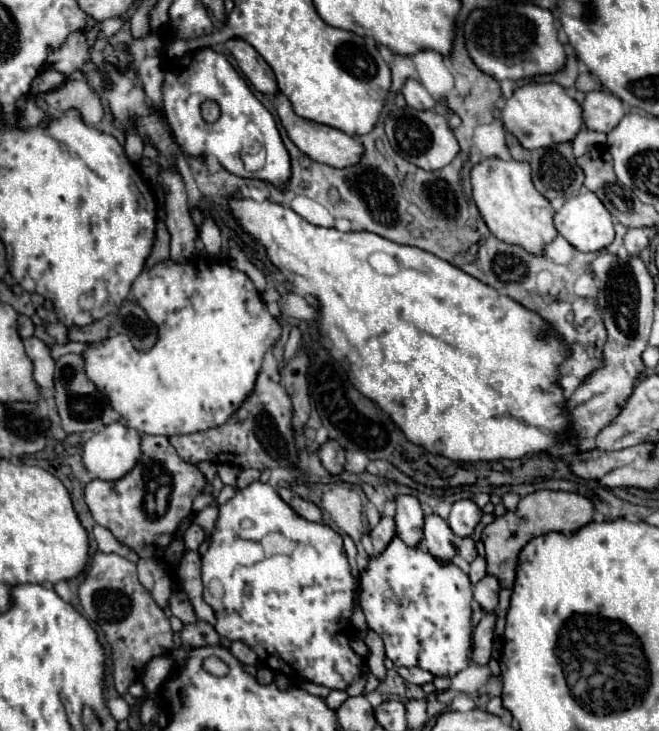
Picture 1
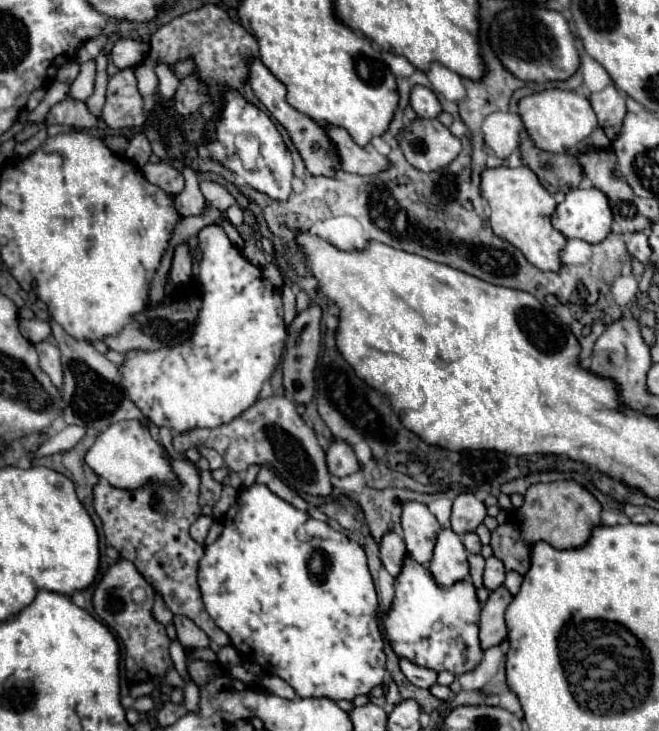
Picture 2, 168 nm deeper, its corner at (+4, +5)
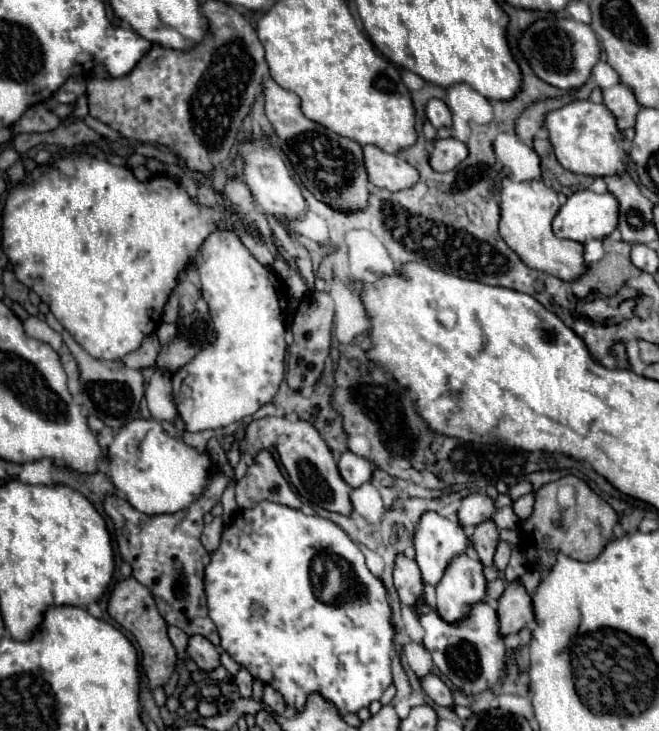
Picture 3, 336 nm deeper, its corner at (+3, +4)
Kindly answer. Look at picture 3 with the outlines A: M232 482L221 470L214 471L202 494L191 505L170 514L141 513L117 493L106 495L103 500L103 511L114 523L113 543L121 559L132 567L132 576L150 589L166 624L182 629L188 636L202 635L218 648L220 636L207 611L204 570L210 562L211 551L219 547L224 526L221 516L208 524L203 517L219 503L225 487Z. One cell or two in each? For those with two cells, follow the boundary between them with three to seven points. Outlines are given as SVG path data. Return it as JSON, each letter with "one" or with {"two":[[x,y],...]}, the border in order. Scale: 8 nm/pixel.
{"A":{"two":[[205,524],[200,533],[200,542],[210,552]]}}

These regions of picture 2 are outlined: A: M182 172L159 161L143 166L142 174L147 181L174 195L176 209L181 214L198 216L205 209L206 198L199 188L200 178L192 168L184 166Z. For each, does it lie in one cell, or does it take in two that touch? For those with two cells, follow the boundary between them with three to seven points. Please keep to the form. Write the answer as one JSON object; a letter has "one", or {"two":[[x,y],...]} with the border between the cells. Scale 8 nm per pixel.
{"A":{"two":[[182,172],[184,186],[181,191],[174,195]]}}

